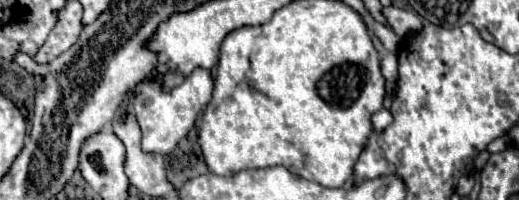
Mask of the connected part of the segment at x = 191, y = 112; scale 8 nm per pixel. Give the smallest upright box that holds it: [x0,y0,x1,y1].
[133,69,213,155]

